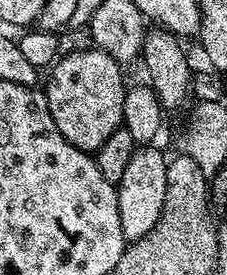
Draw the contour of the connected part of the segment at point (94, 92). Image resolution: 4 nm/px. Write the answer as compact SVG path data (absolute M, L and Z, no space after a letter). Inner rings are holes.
M92 48L85 51L75 51L72 54L60 57L50 67L51 79L45 82L45 93L49 112L53 116L53 124L61 128L61 136L69 140L79 150L94 152L113 136L115 130L123 126L123 105L128 89L128 83L123 83L124 67L113 56L109 56L103 50Z

